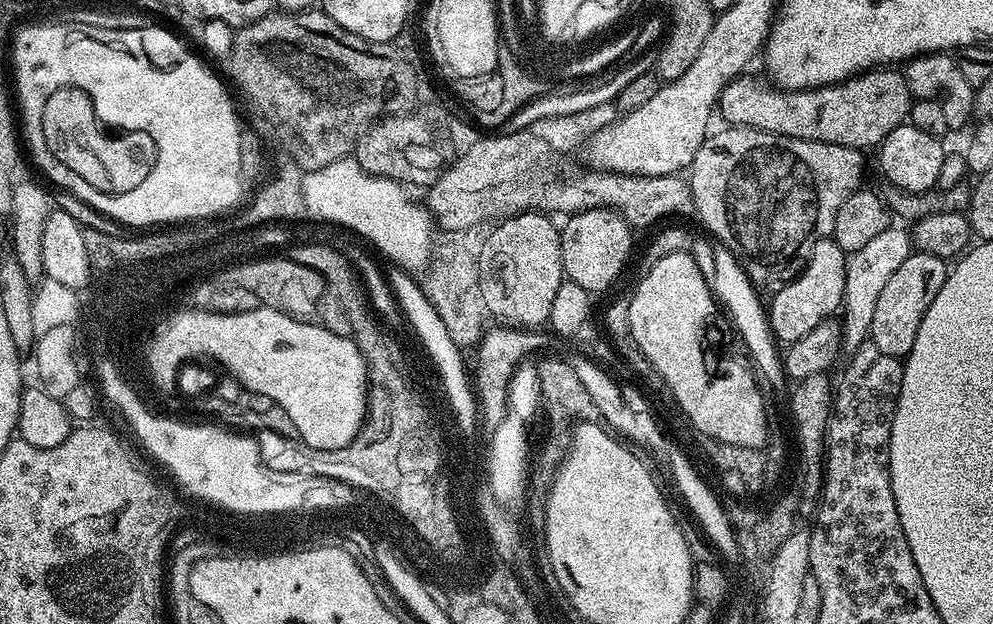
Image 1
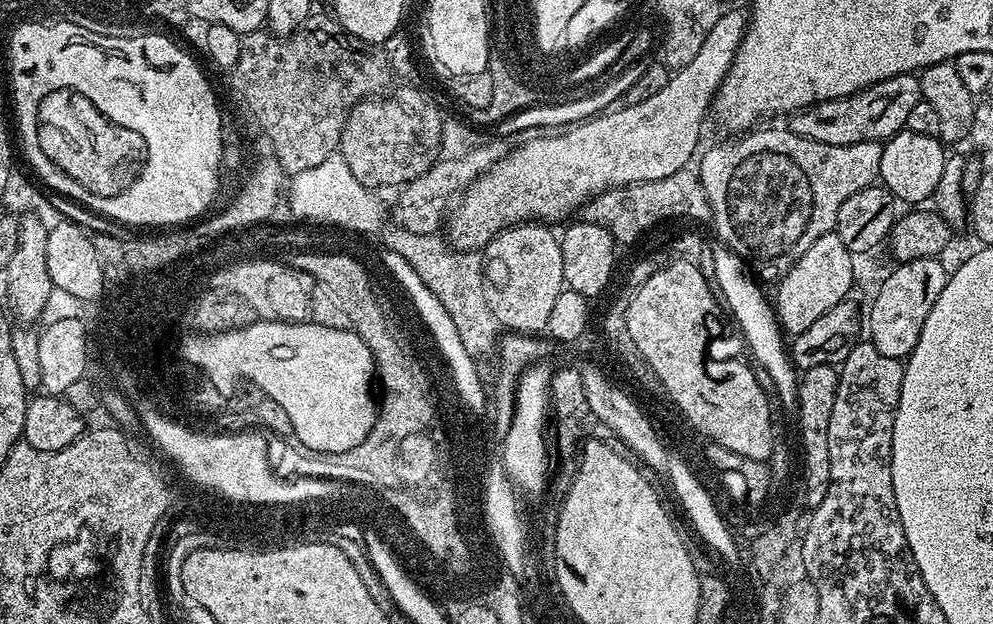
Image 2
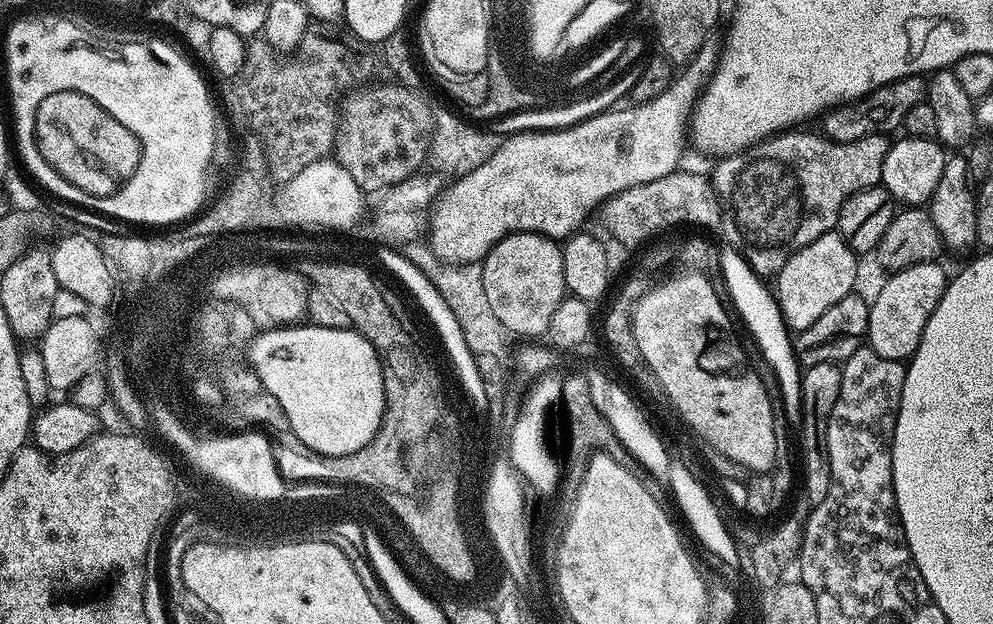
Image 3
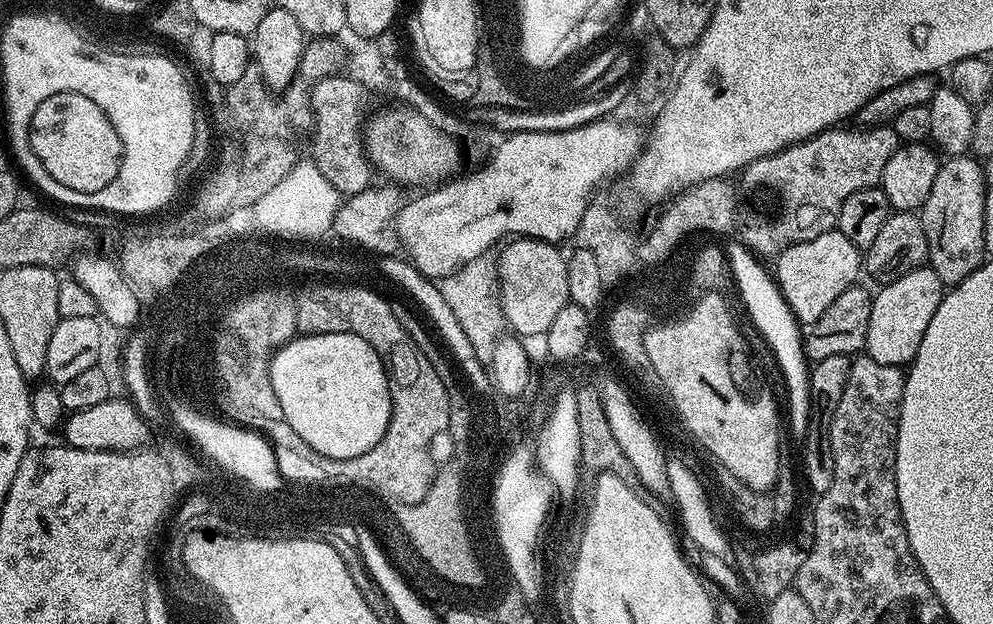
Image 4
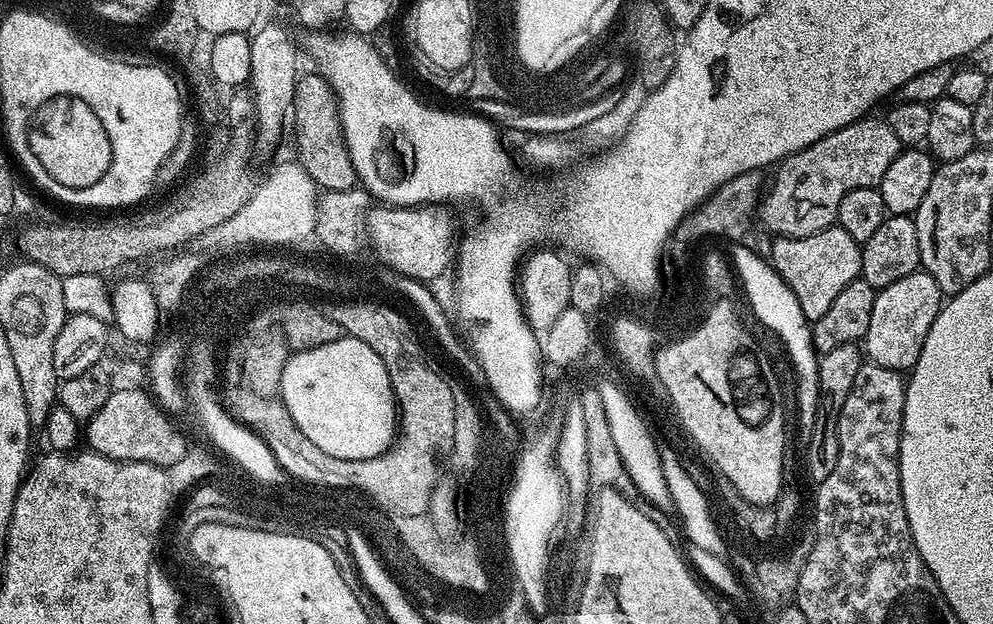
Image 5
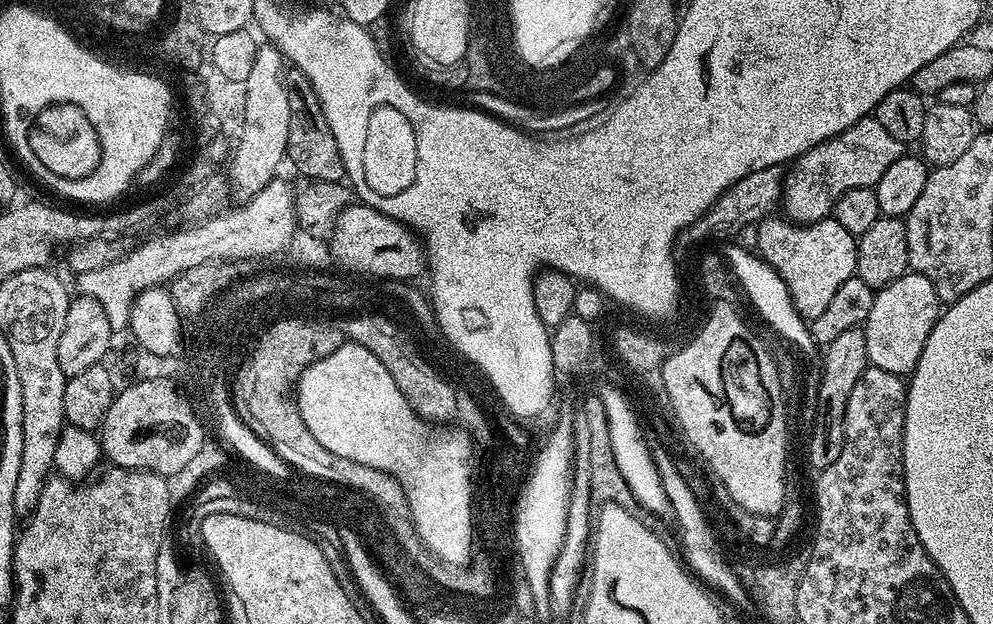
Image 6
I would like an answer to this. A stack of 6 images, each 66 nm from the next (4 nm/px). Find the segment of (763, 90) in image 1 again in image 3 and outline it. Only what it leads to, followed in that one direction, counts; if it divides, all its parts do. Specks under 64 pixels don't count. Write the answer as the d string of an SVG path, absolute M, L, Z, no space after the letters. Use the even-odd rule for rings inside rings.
M923 75L907 76L874 90L861 100L853 100L851 104L841 104L839 108L824 113L822 132L834 142L858 142L858 138L892 134L895 128L899 129L903 125L906 114L910 114L914 106L925 103L925 100L925 77Z

